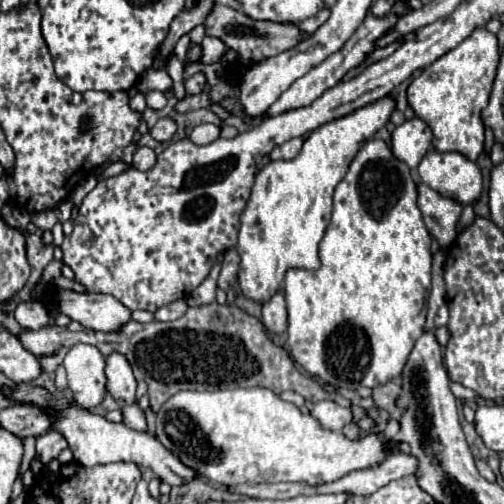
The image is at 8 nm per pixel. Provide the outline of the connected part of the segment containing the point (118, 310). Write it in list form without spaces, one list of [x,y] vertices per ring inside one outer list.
[[[59,290],[55,308],[91,330],[119,330],[123,322],[131,320],[131,312],[109,294]]]

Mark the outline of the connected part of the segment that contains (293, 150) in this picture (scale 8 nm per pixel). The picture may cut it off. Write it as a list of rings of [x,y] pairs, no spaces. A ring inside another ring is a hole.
[[[291,138],[281,146],[275,146],[273,152],[269,154],[271,160],[291,160],[299,152],[299,146],[303,144],[303,138]]]

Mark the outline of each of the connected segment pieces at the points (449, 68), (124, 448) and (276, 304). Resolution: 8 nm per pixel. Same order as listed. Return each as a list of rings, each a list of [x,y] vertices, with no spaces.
[[[477,28],[457,48],[427,66],[407,88],[415,114],[433,128],[433,148],[439,152],[461,152],[471,160],[483,152],[481,110],[489,102],[495,72],[499,66],[499,40],[487,28]]]
[[[19,384],[15,390],[7,390],[5,394],[17,402],[31,402],[37,406],[47,408],[49,412],[55,414],[55,430],[59,430],[67,442],[69,448],[75,454],[75,460],[83,466],[95,466],[95,464],[111,464],[111,462],[135,462],[137,466],[149,466],[153,468],[153,472],[165,480],[171,486],[179,486],[189,482],[195,474],[195,470],[183,466],[179,462],[179,458],[175,458],[157,438],[149,436],[147,432],[137,432],[127,428],[125,424],[113,424],[107,422],[103,416],[95,416],[91,412],[87,412],[85,408],[79,408],[73,400],[61,398],[61,400],[53,400],[43,388],[31,388],[29,384]]]
[[[283,290],[263,304],[263,324],[271,334],[283,334],[287,330],[287,302]]]

